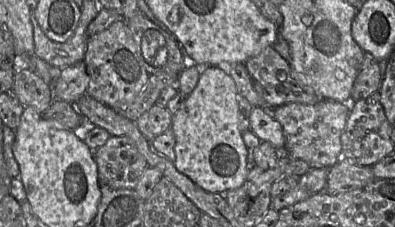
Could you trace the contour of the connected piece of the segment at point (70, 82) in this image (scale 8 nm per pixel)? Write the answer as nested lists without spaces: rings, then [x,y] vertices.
[[[83,61],[65,67],[61,70],[60,77],[54,81],[54,98],[74,104],[87,94],[88,82],[89,75]]]

